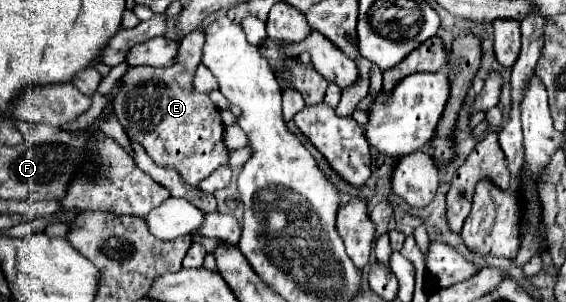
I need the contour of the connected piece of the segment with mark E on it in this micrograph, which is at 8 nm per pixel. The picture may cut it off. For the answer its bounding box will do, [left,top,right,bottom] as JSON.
[114,30,228,186]

